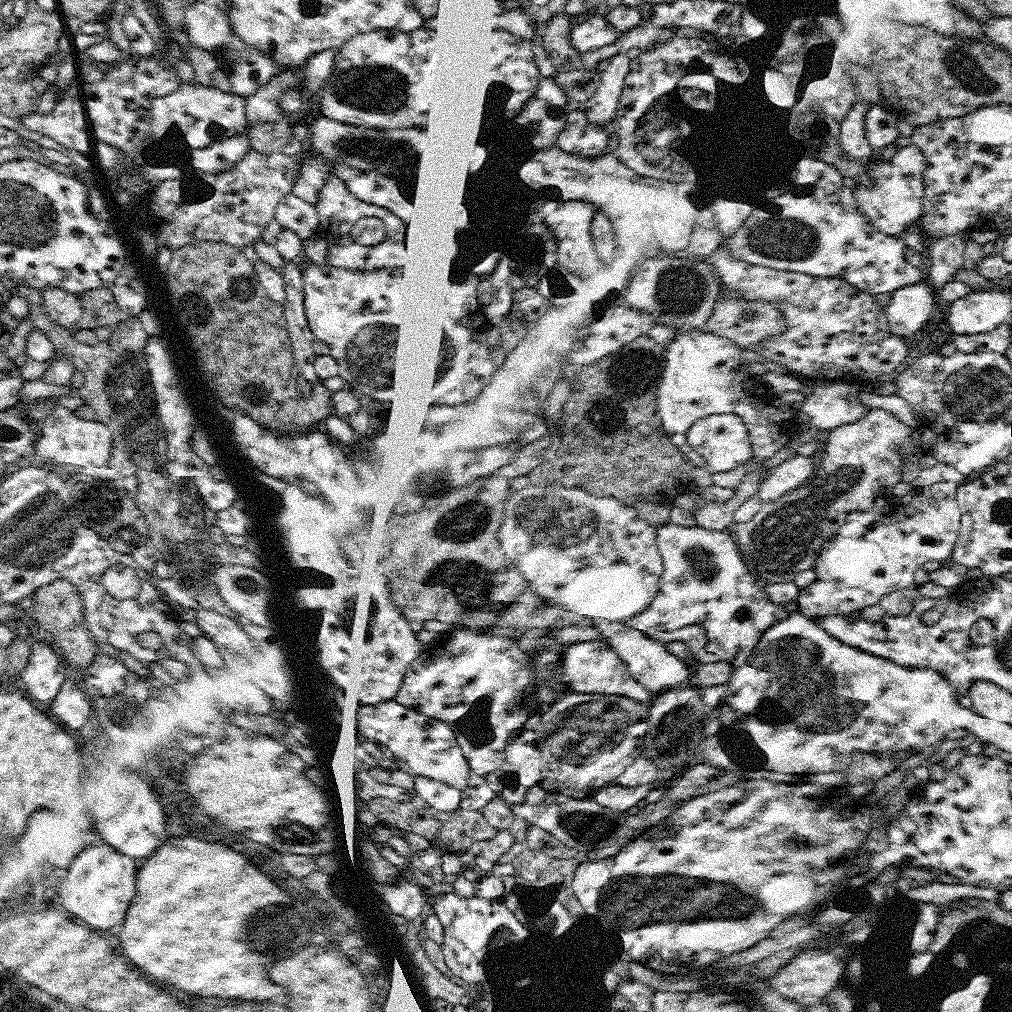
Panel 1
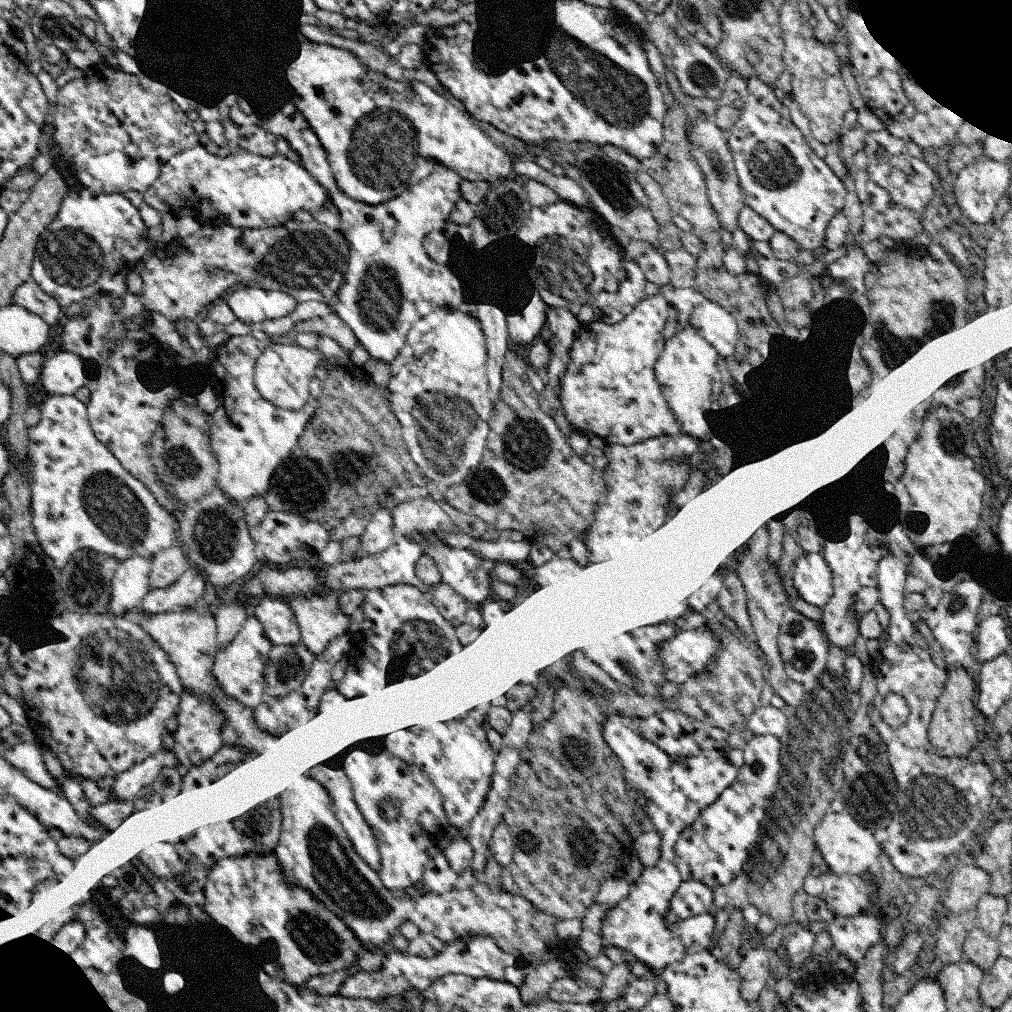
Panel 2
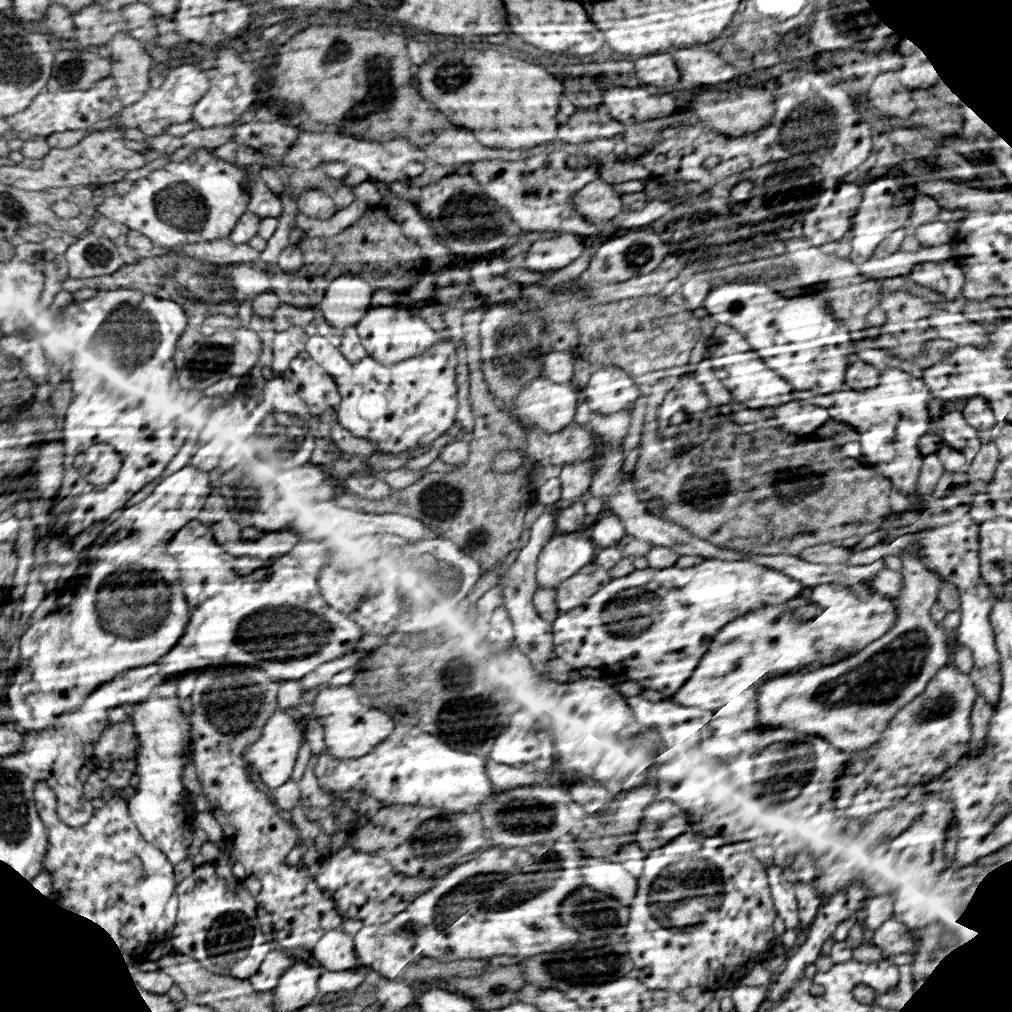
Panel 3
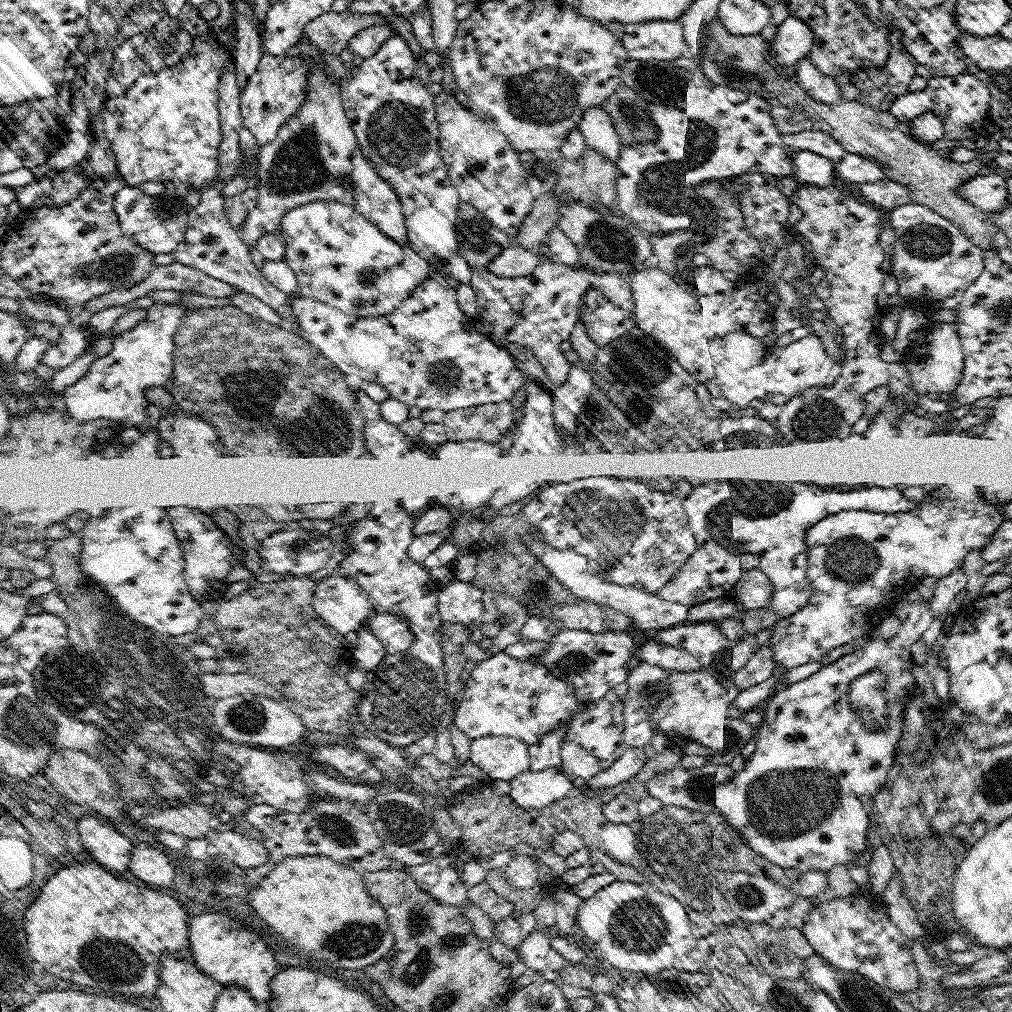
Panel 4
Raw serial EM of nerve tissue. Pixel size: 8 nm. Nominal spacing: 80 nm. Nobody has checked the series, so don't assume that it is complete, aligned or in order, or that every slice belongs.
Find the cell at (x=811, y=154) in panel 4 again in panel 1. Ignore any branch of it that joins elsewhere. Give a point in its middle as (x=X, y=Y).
(x=912, y=308)

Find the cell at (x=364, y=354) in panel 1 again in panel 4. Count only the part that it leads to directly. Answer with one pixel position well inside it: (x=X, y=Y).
(x=431, y=356)

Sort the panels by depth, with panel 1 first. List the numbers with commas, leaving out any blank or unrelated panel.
1, 2, 3, 4

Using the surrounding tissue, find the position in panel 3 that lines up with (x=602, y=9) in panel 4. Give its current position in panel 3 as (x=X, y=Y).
(x=673, y=999)

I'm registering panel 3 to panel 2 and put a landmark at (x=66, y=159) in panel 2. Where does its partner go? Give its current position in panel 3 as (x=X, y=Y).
(x=143, y=943)

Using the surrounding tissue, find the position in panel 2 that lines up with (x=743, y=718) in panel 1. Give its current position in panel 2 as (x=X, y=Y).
(x=454, y=174)

